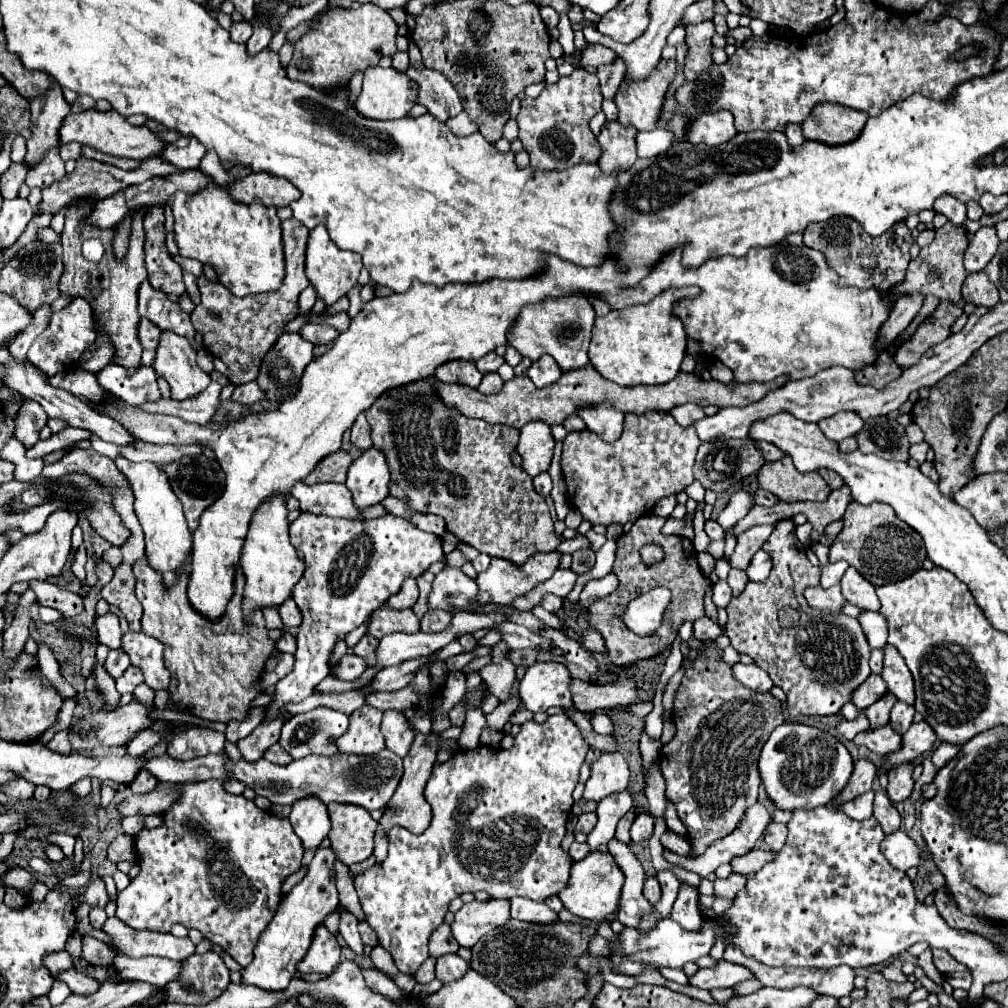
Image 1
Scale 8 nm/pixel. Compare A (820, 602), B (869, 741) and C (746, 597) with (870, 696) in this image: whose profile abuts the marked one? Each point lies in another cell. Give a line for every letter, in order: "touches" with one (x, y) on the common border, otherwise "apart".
A: apart
B: apart
C: touches (858, 686)

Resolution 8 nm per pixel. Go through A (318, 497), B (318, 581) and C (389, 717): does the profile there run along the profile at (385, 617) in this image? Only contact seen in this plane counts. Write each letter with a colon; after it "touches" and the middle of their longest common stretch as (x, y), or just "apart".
A: apart
B: touches (374, 610)
C: apart

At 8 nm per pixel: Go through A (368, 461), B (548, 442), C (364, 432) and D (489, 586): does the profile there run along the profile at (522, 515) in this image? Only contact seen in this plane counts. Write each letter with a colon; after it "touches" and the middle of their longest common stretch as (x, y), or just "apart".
A: touches (386, 464)
B: touches (526, 472)
C: touches (370, 428)
D: touches (526, 561)

